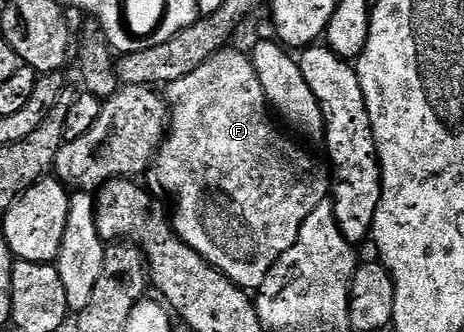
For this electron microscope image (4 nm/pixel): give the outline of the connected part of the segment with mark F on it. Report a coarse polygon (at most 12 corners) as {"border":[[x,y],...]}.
{"border":[[226,46],[165,85],[179,238],[257,290],[324,196]]}

